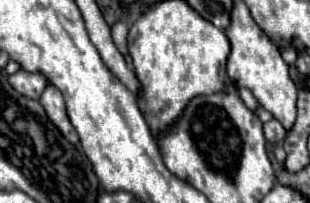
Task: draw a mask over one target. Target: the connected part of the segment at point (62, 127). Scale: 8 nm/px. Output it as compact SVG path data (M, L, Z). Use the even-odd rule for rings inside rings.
M48 84L46 90L42 92L40 96L40 104L42 108L46 110L48 118L58 126L58 130L64 134L64 138L72 144L78 144L78 134L74 130L74 126L70 124L68 116L66 116L66 106L64 106L64 98L62 98L62 92L54 86L54 84Z

